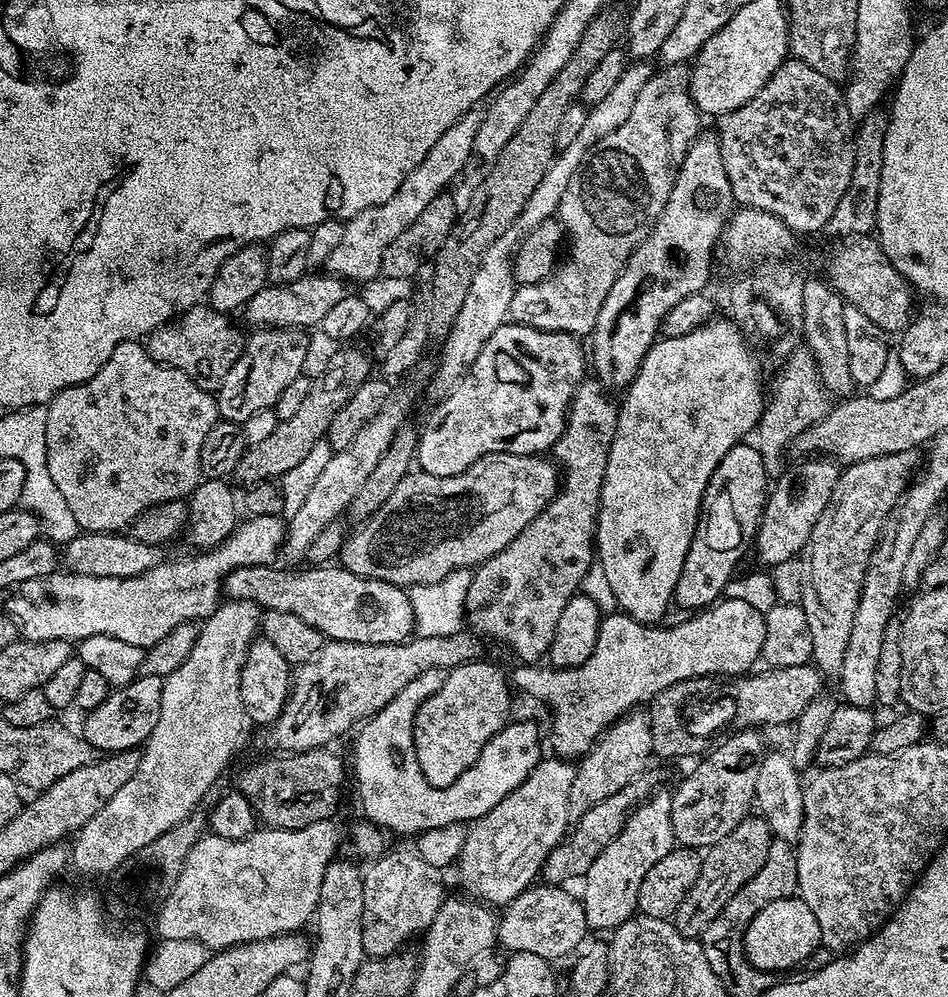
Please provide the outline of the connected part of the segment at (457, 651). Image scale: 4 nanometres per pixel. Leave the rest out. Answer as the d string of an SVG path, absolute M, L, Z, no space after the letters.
M461 630L445 636L416 636L402 644L363 644L362 642L342 642L328 640L320 647L318 654L306 662L295 665L292 673L292 686L288 690L288 700L278 718L267 729L268 740L273 749L281 753L305 752L331 745L331 740L339 738L343 732L351 733L361 722L374 715L390 698L397 696L409 682L414 682L418 674L426 670L446 670L470 664L481 659L484 652L481 637L471 630Z

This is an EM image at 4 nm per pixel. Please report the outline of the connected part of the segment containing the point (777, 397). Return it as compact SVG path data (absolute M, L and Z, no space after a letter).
M801 346L794 349L783 364L784 369L776 380L776 389L773 392L771 389L764 413L760 415L754 429L754 443L758 454L762 454L762 466L766 466L766 474L770 478L785 475L784 455L787 454L788 448L790 452L806 429L826 418L830 407L830 394L824 388L822 378L818 374L818 366L807 348Z

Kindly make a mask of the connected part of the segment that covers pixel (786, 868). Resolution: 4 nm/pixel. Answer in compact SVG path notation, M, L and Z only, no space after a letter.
M774 838L770 842L770 850L766 853L766 862L762 862L762 870L758 870L758 874L746 882L746 884L722 906L721 912L717 914L714 920L702 930L699 939L704 943L706 962L710 962L712 968L720 968L719 972L724 972L724 976L728 976L728 980L732 980L732 967L734 967L734 964L733 961L728 961L728 955L732 952L732 948L728 943L730 943L731 940L736 940L736 942L743 941L746 930L754 918L754 914L758 914L758 910L762 910L762 906L770 906L770 902L778 902L778 898L790 898L791 896L797 895L797 892L798 862L796 861L796 849L794 844L790 841Z

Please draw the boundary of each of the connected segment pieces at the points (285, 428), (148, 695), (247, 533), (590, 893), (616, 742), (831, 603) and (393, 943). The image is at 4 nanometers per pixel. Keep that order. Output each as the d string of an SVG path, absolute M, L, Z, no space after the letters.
M356 346L341 347L344 348L341 352L336 352L329 358L324 373L312 380L310 394L306 394L298 414L279 421L274 434L245 448L234 473L235 479L241 480L241 485L283 478L290 470L294 470L294 466L298 466L298 462L302 462L302 458L306 458L306 454L310 454L319 440L327 437L330 422L334 422L334 414L338 414L338 410L342 410L342 406L346 406L346 402L354 398L354 390L358 390L358 386L362 386L362 382L373 375L371 358L362 349L352 347Z
M139 675L129 684L121 684L115 690L109 691L106 702L102 702L83 717L84 740L104 754L125 752L127 748L140 748L158 722L163 685L161 677Z
M248 516L244 521L237 523L236 528L222 541L217 548L209 548L201 551L196 556L188 556L185 560L169 559L163 564L146 570L137 576L130 578L90 578L89 576L78 576L75 572L57 570L49 576L34 578L30 582L20 585L18 592L28 599L28 604L36 608L40 615L39 639L71 640L79 642L90 638L94 634L106 634L110 638L122 638L122 642L130 642L130 646L138 646L149 649L170 630L174 630L183 624L203 622L208 615L219 608L222 603L222 585L224 577L229 576L234 570L242 566L254 566L255 564L271 565L272 560L277 559L281 551L286 524L280 516Z
M657 790L628 813L628 821L622 826L618 838L594 858L594 866L582 877L584 896L582 903L589 929L615 930L637 915L638 888L642 878L661 858L666 858L676 844L676 835L670 822L671 795Z
M631 710L614 721L599 737L595 744L576 764L574 786L570 786L570 813L579 814L590 810L602 798L618 794L626 782L634 782L638 774L649 767L648 759L653 759L652 735L648 713L644 710Z
M915 451L899 452L847 465L830 494L830 502L826 502L826 510L822 510L822 518L814 522L814 530L800 551L798 603L804 609L810 626L811 663L820 671L821 677L836 678L842 670L868 563L888 515L896 509L900 497L914 479L918 468L916 455Z
M415 851L392 852L373 859L363 873L364 909L362 910L362 946L369 957L394 954L405 947L411 936L428 931L443 906L444 880L441 869L422 862Z

